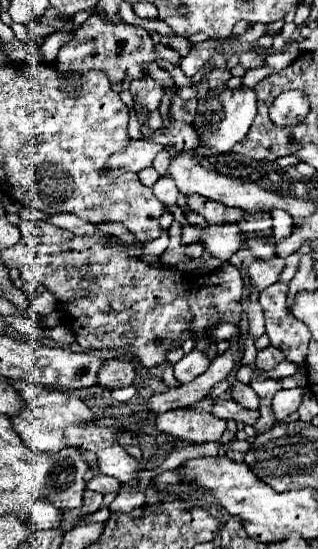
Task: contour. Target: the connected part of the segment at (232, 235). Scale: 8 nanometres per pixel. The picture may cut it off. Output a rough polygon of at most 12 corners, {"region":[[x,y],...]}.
{"region":[[234,223],[194,229],[186,225],[182,245],[202,241],[220,261],[242,247]]}

